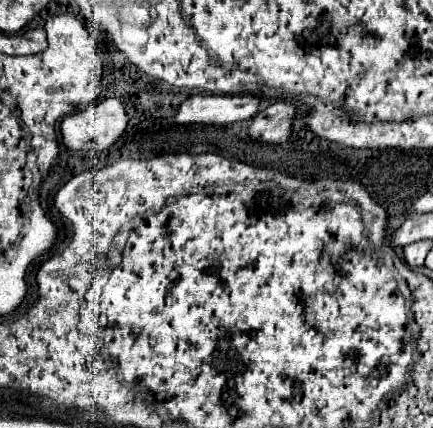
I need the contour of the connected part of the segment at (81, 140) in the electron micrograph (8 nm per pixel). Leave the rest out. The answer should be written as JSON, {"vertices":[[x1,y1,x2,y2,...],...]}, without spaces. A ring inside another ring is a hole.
{"vertices":[[112,96,98,106,88,106,62,118,62,142,70,150,102,152,126,130,128,116,120,98]]}

